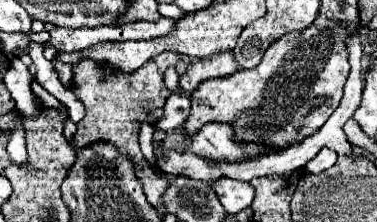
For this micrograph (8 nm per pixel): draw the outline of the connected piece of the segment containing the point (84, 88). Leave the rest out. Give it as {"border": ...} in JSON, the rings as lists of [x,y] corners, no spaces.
{"border":[[[162,53],[144,63],[142,69],[134,73],[116,73],[90,59],[80,61],[74,67],[74,93],[86,107],[86,117],[78,123],[74,145],[78,149],[84,149],[84,145],[94,145],[94,141],[110,141],[110,145],[114,145],[120,153],[126,153],[126,157],[134,161],[138,179],[142,181],[144,193],[152,205],[160,203],[160,197],[164,195],[168,185],[168,177],[166,173],[154,171],[150,163],[144,159],[142,151],[138,149],[138,133],[146,117],[150,117],[150,125],[162,119],[162,107],[170,97],[170,91],[166,89],[162,75],[170,65],[176,65],[178,61],[178,53]]]}

